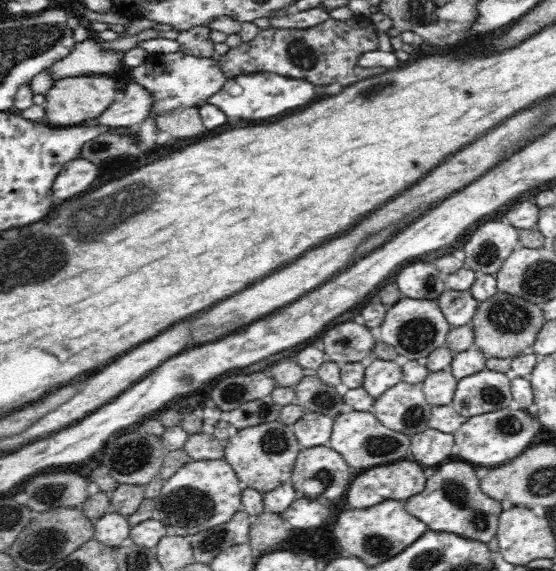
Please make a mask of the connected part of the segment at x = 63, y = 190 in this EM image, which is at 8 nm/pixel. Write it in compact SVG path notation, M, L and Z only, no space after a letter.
M77 158L66 163L64 169L57 175L51 191L57 203L75 198L79 193L85 193L91 189L93 181L97 180L97 165L83 158Z

